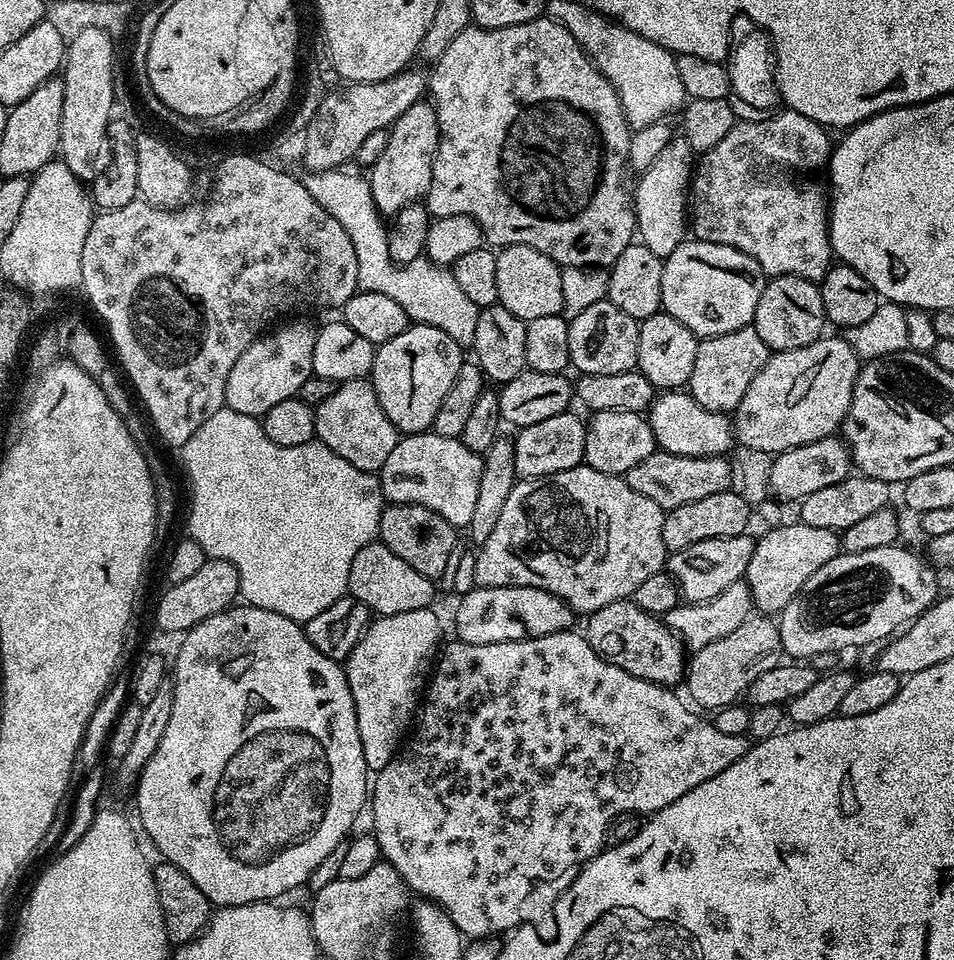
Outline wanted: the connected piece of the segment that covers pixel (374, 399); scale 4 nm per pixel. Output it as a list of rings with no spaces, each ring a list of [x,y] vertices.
[[[367,379],[337,383],[334,394],[330,394],[326,402],[315,405],[314,411],[316,413],[315,439],[321,444],[330,446],[334,454],[346,458],[350,466],[358,466],[358,470],[379,473],[387,456],[394,450],[398,433],[394,422],[386,418],[386,410],[382,410],[382,402],[378,402],[378,394],[374,394],[371,383]]]

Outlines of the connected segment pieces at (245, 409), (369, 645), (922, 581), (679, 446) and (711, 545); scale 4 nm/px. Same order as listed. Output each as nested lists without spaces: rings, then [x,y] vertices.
[[[283,324],[272,330],[277,332],[269,331],[261,335],[260,339],[245,350],[242,358],[234,362],[230,378],[226,378],[224,395],[224,403],[230,410],[262,418],[271,408],[278,406],[278,402],[293,399],[299,393],[302,382],[313,376],[312,362],[317,329],[308,324]]]
[[[427,607],[406,610],[406,614],[376,616],[343,665],[350,694],[354,698],[362,754],[366,758],[366,766],[373,773],[382,771],[394,759],[417,715],[422,693],[442,644],[440,620],[432,611]]]
[[[898,547],[864,550],[862,553],[841,551],[839,556],[826,562],[818,574],[810,574],[802,590],[798,590],[796,597],[778,616],[785,657],[813,658],[826,651],[843,653],[844,648],[860,648],[863,644],[879,645],[919,618],[938,599],[938,572],[923,555],[915,556]]]
[[[664,390],[653,400],[646,413],[659,451],[679,456],[724,456],[734,448],[734,424],[725,413],[706,410],[684,390]]]
[[[751,535],[734,538],[706,538],[671,553],[666,560],[666,571],[676,583],[679,595],[687,603],[697,604],[710,598],[718,598],[722,590],[727,590],[734,582],[745,579],[750,566],[750,554],[754,554],[756,540]]]

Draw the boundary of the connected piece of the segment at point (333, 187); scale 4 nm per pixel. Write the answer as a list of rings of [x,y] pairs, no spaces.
[[[346,171],[313,172],[305,175],[303,182],[314,202],[318,202],[318,206],[322,206],[322,210],[326,210],[326,214],[336,219],[338,226],[350,234],[354,255],[358,257],[359,291],[386,294],[386,298],[394,298],[394,302],[406,310],[412,324],[434,326],[450,334],[450,338],[461,346],[471,346],[481,308],[470,302],[469,296],[458,286],[447,267],[433,264],[427,258],[401,265],[392,261],[388,249],[388,228],[374,206],[367,179],[363,175],[351,176]]]

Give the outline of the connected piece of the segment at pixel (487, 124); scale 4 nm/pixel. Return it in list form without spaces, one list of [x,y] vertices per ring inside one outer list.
[[[541,14],[535,20],[518,26],[478,28],[470,26],[446,46],[446,50],[430,68],[430,103],[436,107],[440,127],[440,153],[435,164],[435,174],[430,182],[426,207],[433,217],[462,215],[474,218],[482,230],[485,241],[493,249],[510,246],[530,246],[546,254],[561,269],[580,267],[607,269],[628,244],[633,243],[636,231],[636,213],[630,188],[624,185],[624,171],[629,171],[628,151],[632,145],[633,129],[624,117],[622,102],[614,86],[592,65],[592,60],[582,50],[570,30],[557,20]]]

